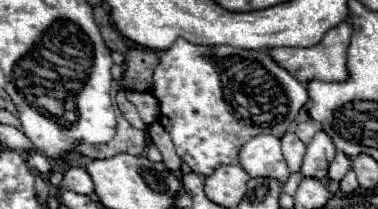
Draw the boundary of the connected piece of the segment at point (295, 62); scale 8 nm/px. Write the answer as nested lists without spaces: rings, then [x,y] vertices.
[[[340,22],[338,26],[330,28],[316,46],[310,46],[310,48],[272,48],[272,50],[268,50],[268,54],[276,64],[280,64],[284,70],[288,70],[302,84],[310,82],[310,80],[340,82],[340,80],[348,78],[346,48],[350,42],[350,34],[352,34],[350,22]]]

